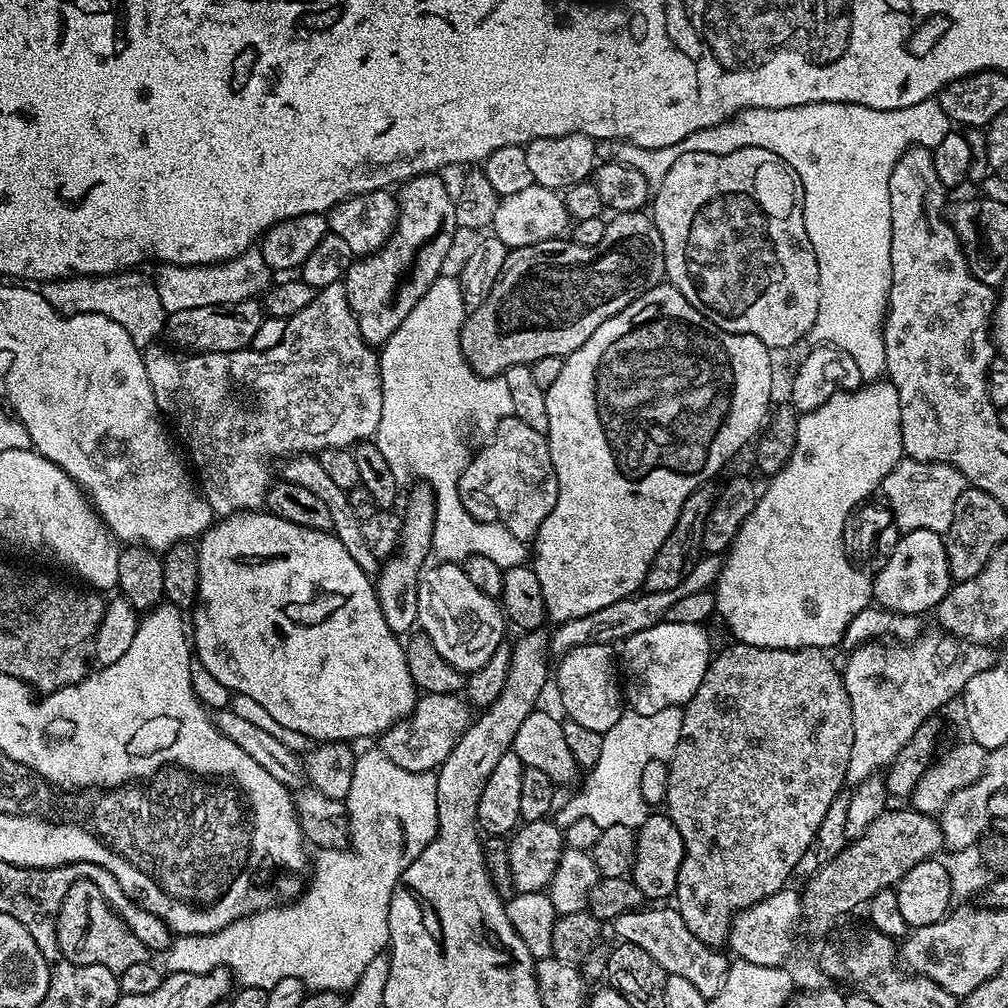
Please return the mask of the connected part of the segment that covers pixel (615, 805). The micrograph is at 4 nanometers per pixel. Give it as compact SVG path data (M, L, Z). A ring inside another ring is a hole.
M628 710L612 729L604 733L598 762L590 769L584 789L568 804L571 819L590 818L601 828L630 826L639 830L644 825L650 814L650 805L643 800L639 790L642 770L654 759L671 761L676 740L680 737L679 727L656 728L656 723L655 716L639 716Z

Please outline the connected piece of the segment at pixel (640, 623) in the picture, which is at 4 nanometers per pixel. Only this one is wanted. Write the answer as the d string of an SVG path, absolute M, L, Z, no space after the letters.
M720 554L701 555L700 561L682 578L682 582L674 590L666 592L645 592L627 596L624 600L614 602L610 606L602 606L602 610L594 610L594 614L586 614L582 618L563 621L556 633L551 633L550 648L553 653L565 654L574 647L589 644L596 641L597 644L615 645L623 642L627 636L638 634L638 630L646 630L650 626L661 623L664 620L666 610L678 602L678 598L686 598L686 594L698 594L698 590L709 590L720 577L720 571L724 565L724 556Z

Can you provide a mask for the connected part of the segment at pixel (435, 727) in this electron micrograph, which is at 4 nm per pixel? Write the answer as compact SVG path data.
M450 692L421 695L412 707L412 713L405 720L398 721L383 732L378 740L378 748L395 766L404 770L432 772L439 769L470 723L469 705L463 699L460 701L460 698L459 695Z

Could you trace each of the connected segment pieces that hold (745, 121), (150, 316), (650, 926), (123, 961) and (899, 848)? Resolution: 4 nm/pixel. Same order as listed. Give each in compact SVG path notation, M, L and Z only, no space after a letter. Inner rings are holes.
M935 99L923 100L914 106L906 106L898 110L874 110L866 106L858 106L857 104L843 104L842 102L818 102L817 104L803 104L802 106L794 106L793 108L746 108L742 112L736 113L731 120L725 120L723 124L707 128L706 130L698 130L694 134L690 134L690 138L686 138L681 144L674 146L666 146L665 148L639 148L627 142L613 142L611 140L599 141L596 145L596 155L600 158L611 157L615 163L625 164L627 168L633 168L642 174L642 178L648 180L649 185L658 186L662 182L662 178L666 178L666 170L670 170L670 166L674 166L674 162L684 152L701 152L702 154L725 155L734 151L740 151L743 148L761 148L762 150L770 150L770 154L778 154L778 158L782 158L787 164L798 174L798 178L804 187L804 221L806 222L806 234L810 238L810 242L814 246L814 254L818 262L818 274L820 275L820 305L818 306L818 318L814 322L810 333L811 339L816 339L815 343L820 346L837 348L838 350L846 350L846 354L850 354L850 358L854 358L854 362L858 362L858 370L860 371L860 379L864 382L876 382L885 375L886 361L884 358L884 337L882 329L886 324L886 313L888 311L888 291L892 289L892 263L890 262L890 242L892 241L892 223L890 222L890 178L894 166L900 157L909 151L911 144L921 144L921 149L931 150L938 146L938 142L942 142L942 138L946 138L946 134L950 130L950 121L948 115L942 110L942 106Z
M124 274L116 278L69 278L67 280L53 280L43 285L44 297L54 306L57 312L75 314L78 312L93 312L108 316L118 322L130 334L134 346L141 350L148 347L157 339L156 336L165 331L166 313L158 290L151 279L143 280L136 274Z
M645 906L635 908L632 912L627 912L617 916L611 921L610 928L620 935L619 939L626 944L637 944L646 950L654 962L670 966L671 971L677 976L687 978L689 982L694 982L694 987L701 992L708 1001L713 1000L726 986L726 974L728 973L729 957L720 953L719 947L702 942L686 926L682 914L677 912L672 906Z
M92 896L85 906L88 916L61 915L58 920L60 953L71 964L101 964L117 974L138 962L148 960L148 948L128 929L128 924L107 904L104 896Z
M911 806L900 808L897 812L885 810L878 818L874 818L874 822L870 822L870 826L866 826L866 830L861 836L845 843L838 858L826 862L826 866L822 866L822 870L818 870L818 874L807 877L805 884L808 885L802 888L800 906L806 924L808 920L809 934L812 936L826 935L847 912L854 911L859 904L860 907L867 905L868 901L874 898L874 894L878 894L878 890L886 890L899 884L901 878L906 874L906 870L918 866L918 862L923 860L939 857L943 848L944 835L940 829L940 821L935 815L918 812Z

